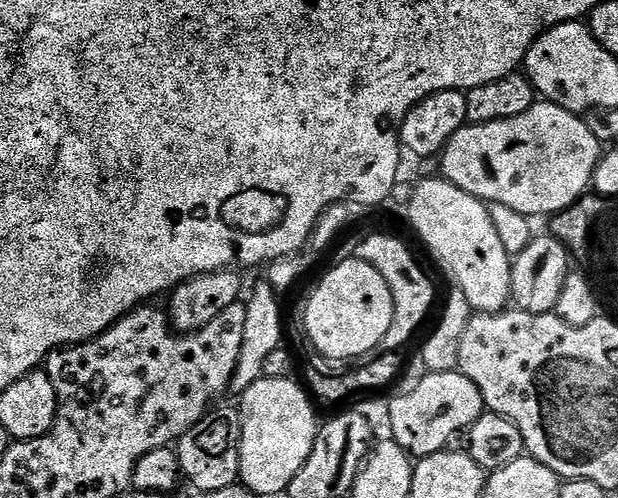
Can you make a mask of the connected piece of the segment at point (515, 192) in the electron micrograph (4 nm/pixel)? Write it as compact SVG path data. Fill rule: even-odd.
M536 103L533 107L529 107L529 111L525 111L525 115L517 115L513 119L501 119L493 123L485 123L484 125L464 125L453 135L453 139L449 139L449 143L443 148L441 154L441 162L443 161L443 170L441 176L444 181L453 183L457 187L461 187L461 191L465 191L469 195L473 195L477 200L484 203L505 203L505 207L513 207L513 211L521 211L521 215L538 219L550 218L552 215L568 209L574 201L578 201L592 188L595 169L599 166L601 160L601 143L597 139L597 135L593 135L593 131L587 126L586 120L578 113L571 113L567 109L562 109L560 105L550 103Z

